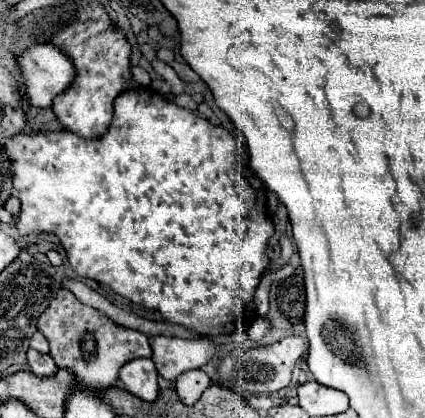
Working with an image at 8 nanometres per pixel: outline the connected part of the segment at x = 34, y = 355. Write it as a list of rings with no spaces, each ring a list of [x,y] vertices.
[[[35,349],[27,351],[27,363],[29,363],[31,371],[39,377],[47,377],[47,375],[53,375],[57,371],[57,365],[53,363],[53,359],[49,355],[35,351]]]

